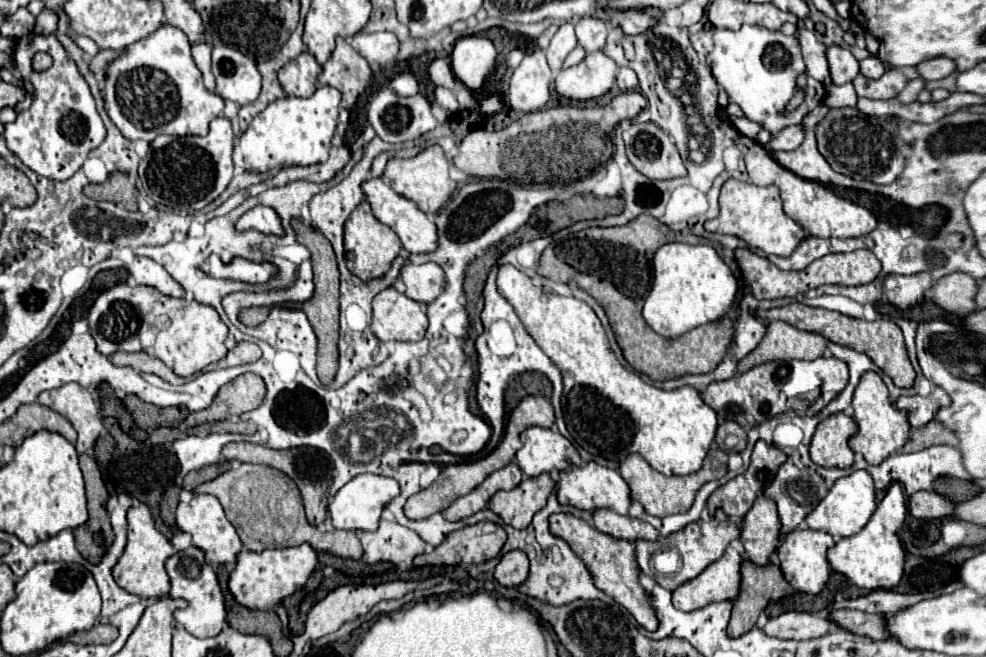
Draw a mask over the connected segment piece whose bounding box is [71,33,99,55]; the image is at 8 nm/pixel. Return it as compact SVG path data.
M71 33L71 37L77 41L77 45L83 49L83 51L87 51L89 55L97 55L99 53L99 47L97 47L97 43L93 41L93 39L89 39L89 37L83 37L83 35L75 35L75 33Z

